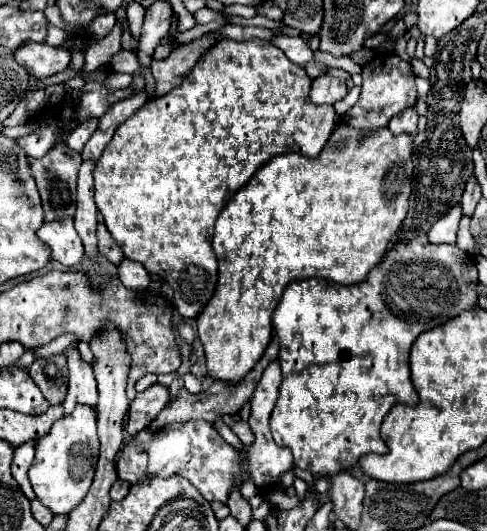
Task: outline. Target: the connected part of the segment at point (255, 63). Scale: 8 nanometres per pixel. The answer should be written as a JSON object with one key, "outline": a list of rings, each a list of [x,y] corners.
{"outline":[[[260,38],[242,40],[242,42],[218,40],[214,46],[210,46],[200,56],[196,66],[190,70],[190,74],[186,76],[186,80],[178,88],[174,88],[172,92],[168,92],[162,98],[146,102],[144,108],[140,108],[134,116],[130,116],[124,124],[120,124],[120,128],[116,130],[116,136],[108,142],[108,148],[104,148],[102,156],[98,158],[96,168],[94,168],[96,206],[98,206],[100,214],[104,216],[104,224],[108,228],[108,232],[120,244],[120,248],[122,248],[122,252],[128,260],[140,262],[150,274],[160,274],[162,272],[162,278],[174,290],[174,306],[180,312],[180,316],[184,316],[184,320],[192,320],[194,316],[198,316],[198,312],[204,308],[204,304],[212,298],[212,292],[214,292],[216,280],[218,280],[218,260],[216,260],[216,254],[212,252],[214,222],[216,222],[220,210],[224,210],[224,206],[236,194],[236,190],[242,188],[250,180],[250,176],[258,168],[268,164],[274,156],[296,152],[296,154],[302,154],[306,158],[316,158],[322,152],[328,138],[332,136],[332,132],[336,128],[336,112],[328,104],[314,104],[314,102],[308,100],[310,82],[312,80],[306,74],[306,70],[300,64],[288,60],[286,54],[268,40],[260,40]]]}

